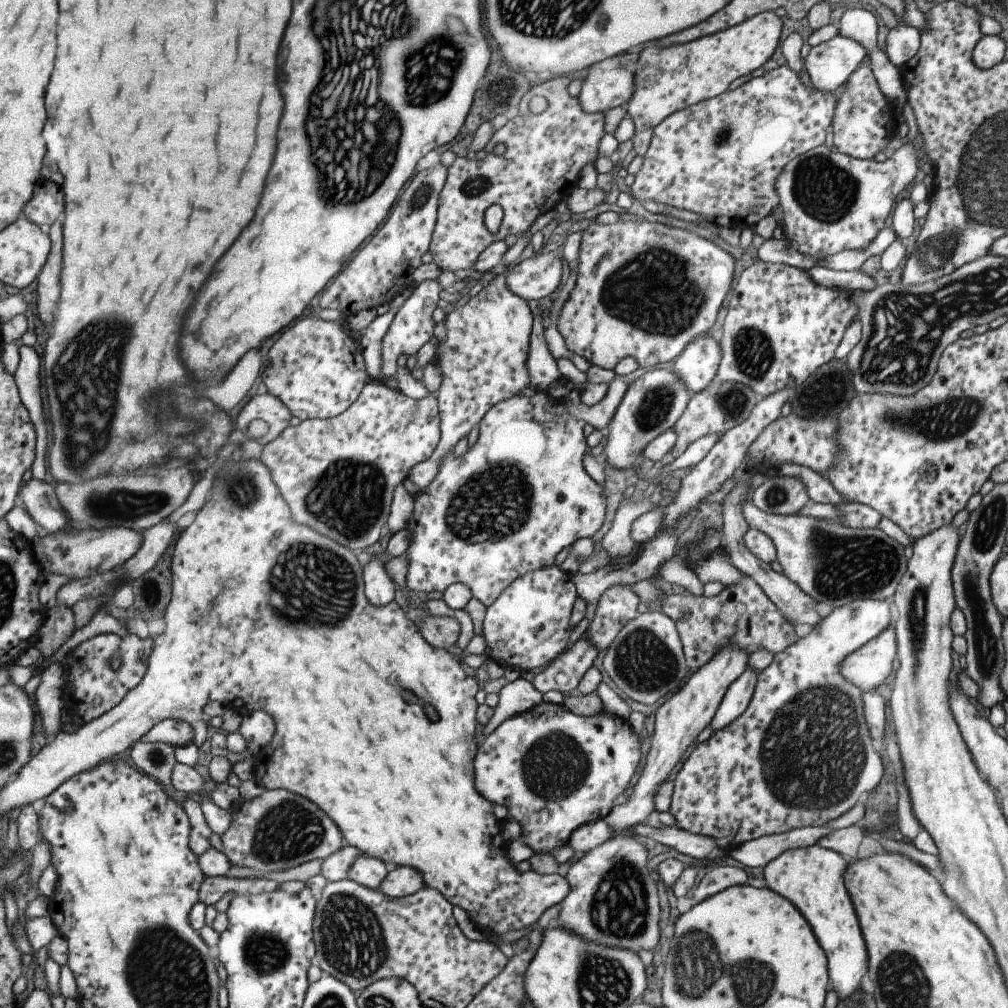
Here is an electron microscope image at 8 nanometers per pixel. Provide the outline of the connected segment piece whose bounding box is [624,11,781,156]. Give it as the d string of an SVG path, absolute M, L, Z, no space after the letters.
M765 11L679 46L642 48L633 66L634 92L624 104L625 115L629 116L634 126L631 142L636 154L645 154L653 128L666 116L725 92L735 78L741 78L767 62L779 44L779 34L781 20L773 11Z

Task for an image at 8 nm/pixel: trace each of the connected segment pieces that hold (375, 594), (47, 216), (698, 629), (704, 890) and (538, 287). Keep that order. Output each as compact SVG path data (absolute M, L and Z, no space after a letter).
M371 555L370 560L362 566L362 581L365 598L375 606L389 604L395 598L394 582L388 577L384 562Z
M39 180L31 200L23 208L23 216L40 226L49 226L63 212L63 192L51 180Z
M742 574L739 584L723 587L717 596L705 598L702 594L694 597L669 593L665 598L659 598L653 607L665 613L665 616L674 622L689 673L697 671L721 645L727 643L737 645L748 654L756 648L764 648L774 655L798 639L793 627L787 623L759 586L745 574Z
M730 866L715 867L704 874L693 890L694 904L713 896L727 887L743 885L747 876L742 869Z
M556 252L524 259L504 272L506 287L525 302L551 295L561 280L561 262Z

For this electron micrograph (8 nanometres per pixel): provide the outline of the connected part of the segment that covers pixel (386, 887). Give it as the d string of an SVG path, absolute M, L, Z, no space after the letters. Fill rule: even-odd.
M395 866L389 867L377 890L391 898L397 898L412 895L423 886L423 877L418 870L408 866Z

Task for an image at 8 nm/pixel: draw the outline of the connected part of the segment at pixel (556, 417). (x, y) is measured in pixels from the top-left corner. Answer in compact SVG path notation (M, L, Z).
M614 377L606 385L608 387L603 398L591 406L584 405L581 402L577 387L571 381L563 378L545 391L537 390L532 398L515 395L489 408L478 424L479 436L476 443L472 447L468 446L461 458L453 458L452 452L443 457L434 479L425 488L415 491L413 494L412 513L407 524L410 541L405 552L409 564L405 572L404 582L408 590L422 590L426 593L433 590L443 592L450 584L463 583L468 586L473 598L488 607L493 604L501 591L515 579L542 568L553 567L553 560L562 548L570 546L577 538L591 538L599 530L603 524L603 518L605 518L605 495L603 494L604 489L591 480L581 463L582 456L586 452L583 426L589 424L594 429L605 430L628 387L619 378Z

